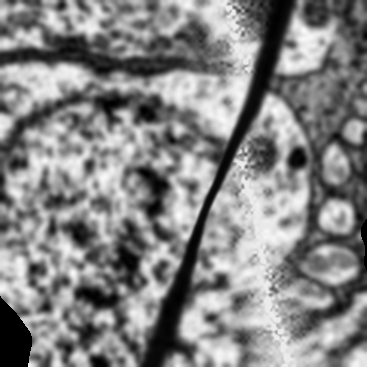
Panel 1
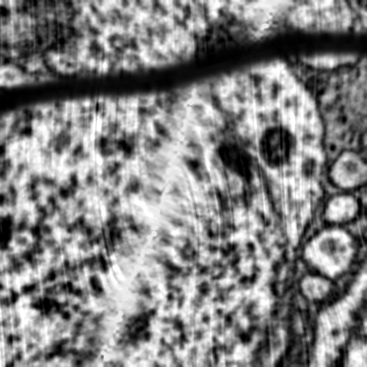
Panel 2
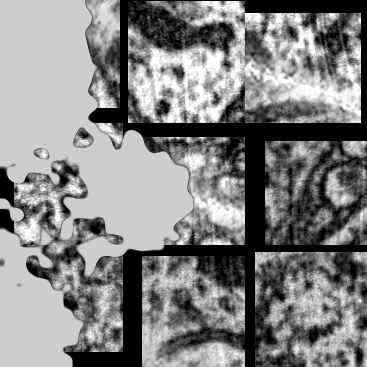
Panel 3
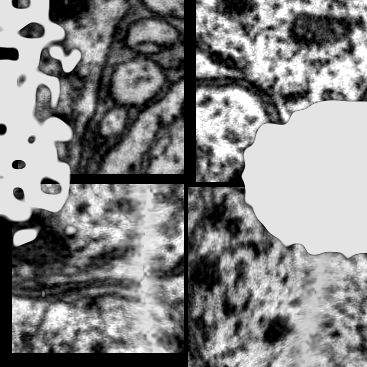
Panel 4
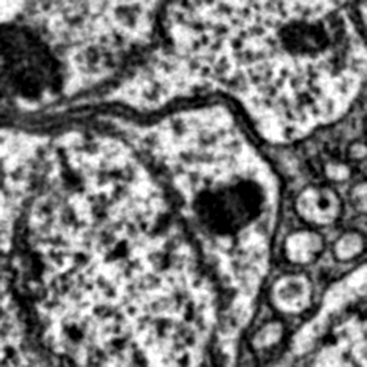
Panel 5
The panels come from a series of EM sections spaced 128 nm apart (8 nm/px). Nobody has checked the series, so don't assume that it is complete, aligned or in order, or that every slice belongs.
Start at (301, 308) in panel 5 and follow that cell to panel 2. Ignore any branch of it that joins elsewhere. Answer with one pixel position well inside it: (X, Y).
(328, 255)

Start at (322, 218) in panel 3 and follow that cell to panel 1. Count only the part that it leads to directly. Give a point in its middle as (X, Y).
(307, 298)

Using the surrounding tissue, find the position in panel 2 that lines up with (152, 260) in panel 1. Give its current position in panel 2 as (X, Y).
(134, 237)

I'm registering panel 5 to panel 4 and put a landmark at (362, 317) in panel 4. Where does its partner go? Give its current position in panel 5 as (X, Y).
(183, 331)

